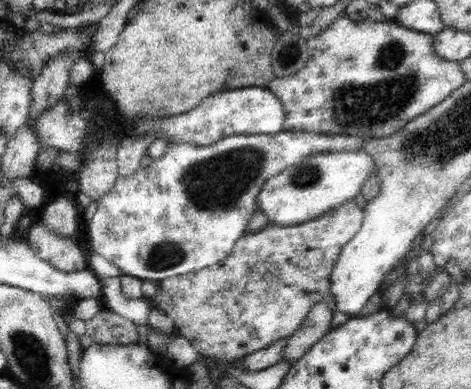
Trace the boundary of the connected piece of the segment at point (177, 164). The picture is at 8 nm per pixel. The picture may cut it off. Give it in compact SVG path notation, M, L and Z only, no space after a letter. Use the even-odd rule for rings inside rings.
M281 131L275 134L258 134L258 135L235 135L225 136L221 140L217 140L215 144L207 144L207 146L199 146L198 144L171 144L169 145L162 157L152 160L151 164L146 168L140 168L129 177L118 176L116 182L113 184L109 192L105 192L99 200L97 200L97 210L88 223L84 223L83 229L89 235L90 250L97 252L106 258L109 262L113 263L121 274L135 276L137 278L158 282L160 280L187 274L187 272L195 272L201 270L212 264L221 262L227 258L236 240L239 240L246 232L247 222L251 220L255 212L257 212L257 198L259 192L263 189L264 183L272 177L278 176L282 171L285 171L291 164L301 162L307 156L315 154L327 154L332 152L355 152L362 149L363 143L371 138L366 136L349 136L348 134L327 135L315 132L293 132Z

